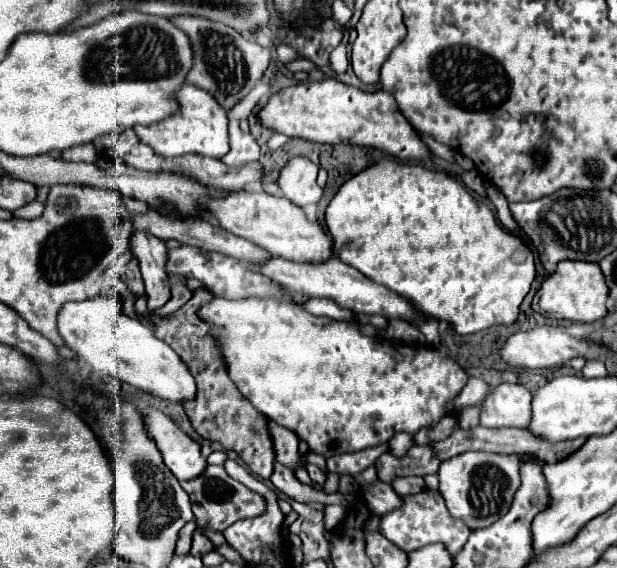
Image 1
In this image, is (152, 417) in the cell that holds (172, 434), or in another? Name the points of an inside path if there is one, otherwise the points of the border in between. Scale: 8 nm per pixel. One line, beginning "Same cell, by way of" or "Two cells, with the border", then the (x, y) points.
Same cell, by way of (164, 427)

